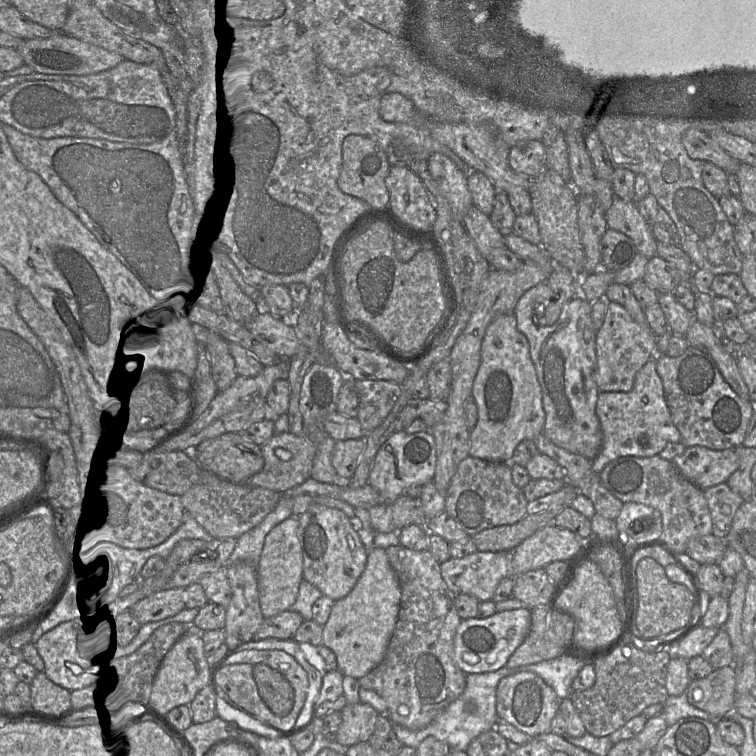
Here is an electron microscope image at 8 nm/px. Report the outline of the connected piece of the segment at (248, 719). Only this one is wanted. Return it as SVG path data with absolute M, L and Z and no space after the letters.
M216 685L212 690L215 694L216 715L222 720L234 724L242 730L249 731L266 738L288 738L286 734L278 732L277 729L271 727L266 722L256 719L254 716L241 710Z

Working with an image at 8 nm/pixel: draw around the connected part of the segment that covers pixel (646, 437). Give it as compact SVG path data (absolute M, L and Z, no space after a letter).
M657 355L636 374L634 385L629 392L599 392L596 415L602 430L602 445L599 454L592 461L592 469L600 473L610 462L619 457L652 457L659 455L668 443L681 441L665 399L663 384L657 373Z

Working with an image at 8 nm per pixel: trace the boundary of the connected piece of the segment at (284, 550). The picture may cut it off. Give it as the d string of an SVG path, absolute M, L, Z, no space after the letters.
M291 516L266 535L256 569L259 604L264 619L289 610L296 601L302 575L302 554L298 539L299 521Z

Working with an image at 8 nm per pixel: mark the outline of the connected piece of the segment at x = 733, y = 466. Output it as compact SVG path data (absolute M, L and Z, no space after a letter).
M702 446L687 447L685 451L671 460L678 472L702 490L726 483L739 467L737 449L711 450Z

